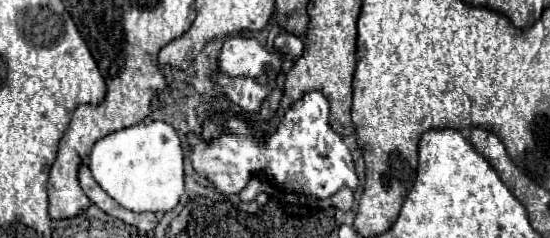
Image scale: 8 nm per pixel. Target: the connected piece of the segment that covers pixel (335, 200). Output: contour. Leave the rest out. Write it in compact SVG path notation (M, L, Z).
M339 188L335 194L331 194L331 196L327 198L327 202L329 202L331 206L343 210L343 212L349 212L351 206L353 206L353 192L351 192L349 188Z

